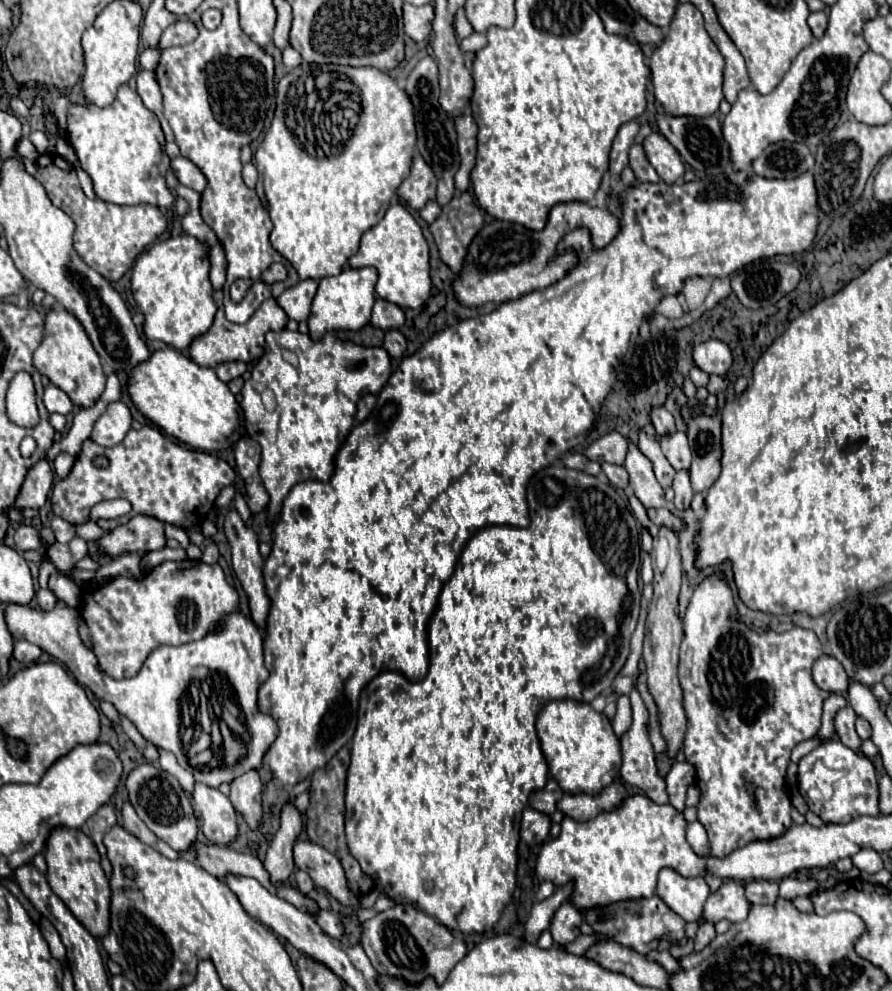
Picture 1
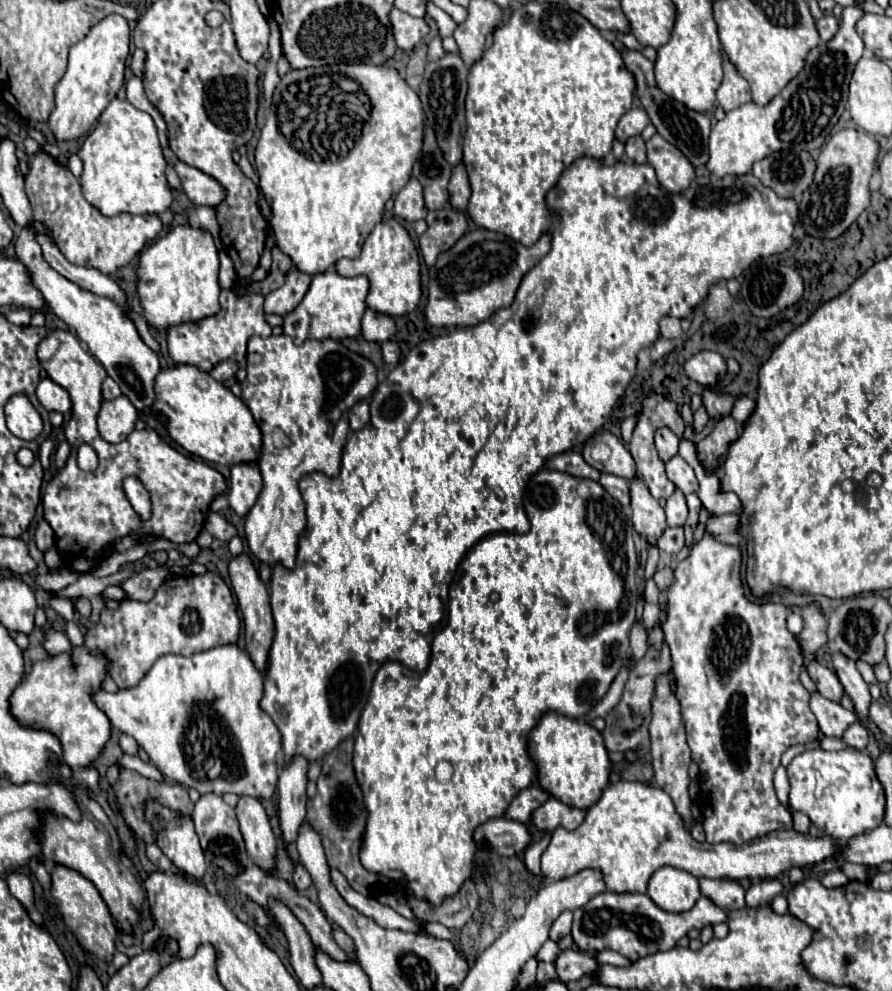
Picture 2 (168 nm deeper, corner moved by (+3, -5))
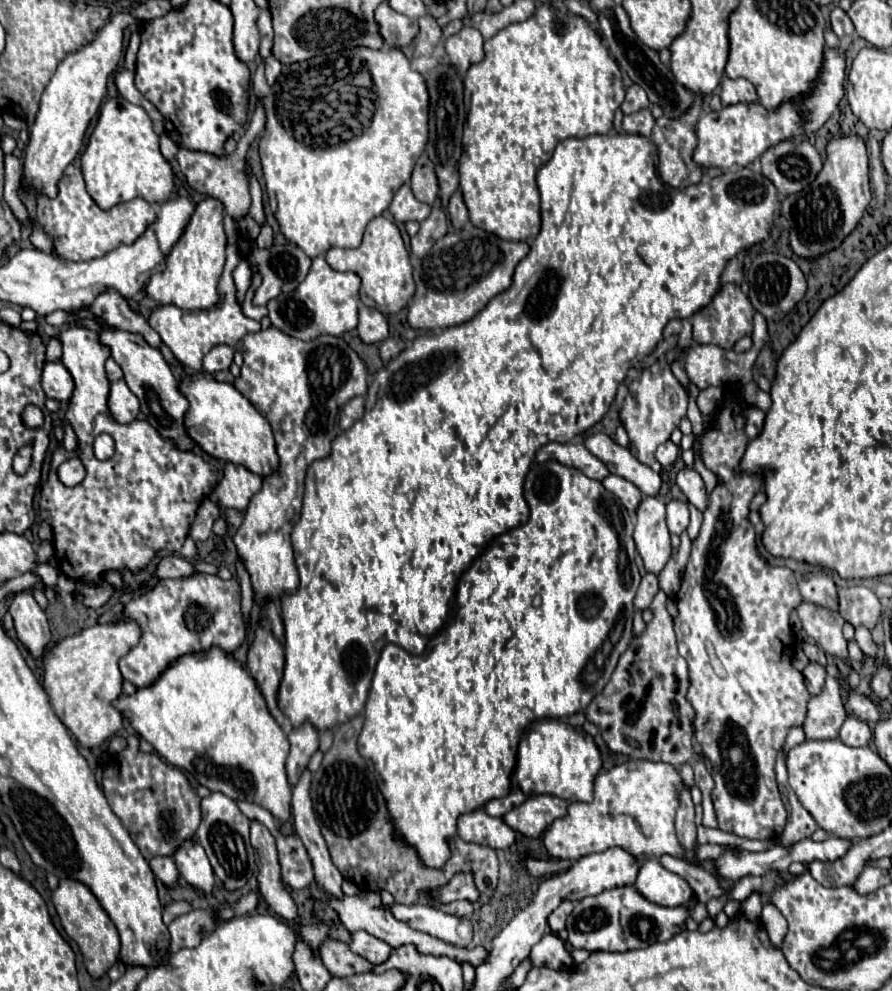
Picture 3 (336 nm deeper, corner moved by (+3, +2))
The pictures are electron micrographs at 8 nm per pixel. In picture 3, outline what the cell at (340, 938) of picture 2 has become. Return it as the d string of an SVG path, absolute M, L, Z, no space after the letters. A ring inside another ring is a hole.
M355 932L353 940L349 944L349 950L363 956L365 960L369 960L371 964L383 964L389 956L391 956L391 946L385 944L383 940L377 940L373 936L369 936L367 932Z

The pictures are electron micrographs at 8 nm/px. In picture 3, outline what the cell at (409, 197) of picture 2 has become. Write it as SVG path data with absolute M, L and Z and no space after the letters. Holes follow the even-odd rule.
M405 184L405 186L401 186L401 188L395 192L393 202L391 202L391 206L389 206L389 212L391 212L391 216L395 218L395 222L401 222L401 224L405 224L405 222L409 222L409 220L421 222L421 220L425 220L425 218L429 216L431 206L419 202L419 200L413 196L409 184Z

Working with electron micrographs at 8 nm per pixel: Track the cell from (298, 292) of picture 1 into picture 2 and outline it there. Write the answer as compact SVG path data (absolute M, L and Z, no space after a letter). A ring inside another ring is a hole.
M291 267L285 285L265 297L265 313L275 313L283 317L293 311L293 307L297 307L297 303L301 303L301 299L305 297L305 291L309 291L309 283L311 277L307 273L301 273Z

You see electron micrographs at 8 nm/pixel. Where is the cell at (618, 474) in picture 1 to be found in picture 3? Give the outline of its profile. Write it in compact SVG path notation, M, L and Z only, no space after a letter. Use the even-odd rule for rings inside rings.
M611 474L611 476L607 476L607 478L603 480L603 484L605 484L605 488L607 488L609 492L613 492L613 494L623 502L623 506L625 506L631 514L637 512L643 496L641 496L641 492L639 492L631 482L623 480L621 476Z

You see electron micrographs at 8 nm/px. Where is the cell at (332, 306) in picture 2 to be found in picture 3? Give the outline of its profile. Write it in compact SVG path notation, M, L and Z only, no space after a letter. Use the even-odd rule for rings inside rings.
M323 256L313 258L307 278L289 294L281 294L269 300L269 320L271 326L281 332L299 338L313 340L317 336L341 336L357 326L357 308L359 308L359 286L361 280L353 272L331 270Z

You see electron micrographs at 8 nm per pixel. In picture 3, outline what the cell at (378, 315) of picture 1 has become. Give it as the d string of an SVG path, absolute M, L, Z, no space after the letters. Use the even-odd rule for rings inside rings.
M361 304L359 306L359 326L357 326L357 332L359 332L359 338L365 344L381 342L381 340L385 340L389 336L387 320L385 320L385 316L379 310Z

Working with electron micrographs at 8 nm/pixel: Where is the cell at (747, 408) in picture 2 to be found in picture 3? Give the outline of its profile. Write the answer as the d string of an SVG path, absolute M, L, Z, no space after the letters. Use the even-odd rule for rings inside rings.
M747 408L745 416L747 416L747 428L745 428L745 432L747 432L749 440L753 440L753 438L759 436L759 432L761 432L761 428L763 428L765 412L759 410L759 408Z

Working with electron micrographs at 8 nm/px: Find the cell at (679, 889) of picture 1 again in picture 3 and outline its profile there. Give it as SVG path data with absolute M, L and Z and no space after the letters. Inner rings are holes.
M655 858L641 864L633 886L649 902L659 906L683 906L693 894L691 886L681 876L667 872Z

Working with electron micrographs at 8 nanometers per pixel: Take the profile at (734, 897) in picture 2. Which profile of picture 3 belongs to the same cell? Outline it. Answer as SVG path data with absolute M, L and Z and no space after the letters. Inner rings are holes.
M659 856L659 862L665 870L685 878L689 882L689 886L693 888L693 892L697 894L699 902L707 902L709 898L721 896L725 892L725 888L719 886L719 878L711 872L707 872L703 866L693 866L677 856Z

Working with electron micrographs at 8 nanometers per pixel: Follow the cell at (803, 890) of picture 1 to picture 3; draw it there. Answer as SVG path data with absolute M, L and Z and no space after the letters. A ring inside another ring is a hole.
M755 892L743 902L743 914L747 920L757 920L761 918L761 896Z

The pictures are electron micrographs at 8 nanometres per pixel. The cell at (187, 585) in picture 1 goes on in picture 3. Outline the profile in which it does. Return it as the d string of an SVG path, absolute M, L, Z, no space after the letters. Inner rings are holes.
M195 574L183 580L161 580L149 594L141 596L139 600L133 600L125 606L125 618L139 622L143 628L143 636L139 644L119 662L121 674L125 680L135 684L137 688L151 686L163 672L173 664L179 656L193 654L193 652L207 652L209 648L217 646L223 652L235 652L241 642L245 640L245 626L243 626L243 616L241 616L241 594L239 594L239 582L235 578L231 580L221 580L219 576L209 576L209 574Z

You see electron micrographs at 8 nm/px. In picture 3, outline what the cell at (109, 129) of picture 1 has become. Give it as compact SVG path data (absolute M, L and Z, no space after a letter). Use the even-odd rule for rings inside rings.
M111 98L101 106L97 126L81 156L81 172L89 196L103 210L133 198L159 204L169 200L173 192L173 170L159 150L159 136L153 132L147 112L123 98Z

